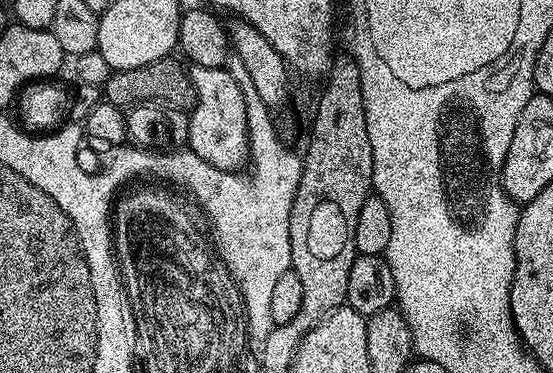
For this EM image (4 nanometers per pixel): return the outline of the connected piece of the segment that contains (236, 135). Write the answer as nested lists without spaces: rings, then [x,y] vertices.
[[[192,67],[190,71],[192,84],[196,90],[196,103],[190,108],[192,115],[188,119],[187,146],[202,161],[210,161],[223,171],[239,172],[240,167],[249,162],[248,154],[248,114],[246,113],[246,97],[242,97],[242,89],[238,89],[238,81],[230,77],[224,67],[206,69]]]

